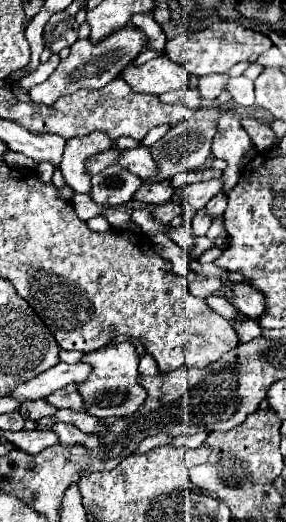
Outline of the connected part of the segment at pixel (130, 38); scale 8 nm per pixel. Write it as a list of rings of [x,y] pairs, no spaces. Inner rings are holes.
[[[137,27],[119,29],[119,31],[111,33],[109,37],[105,37],[105,39],[99,41],[99,43],[93,43],[91,39],[79,39],[79,41],[71,47],[69,57],[59,63],[59,67],[51,73],[51,77],[49,77],[47,81],[43,81],[41,85],[33,87],[33,89],[29,91],[29,97],[31,97],[31,101],[35,101],[35,103],[51,105],[51,103],[57,101],[57,97],[75,93],[77,89],[101,89],[101,87],[105,87],[113,77],[119,77],[119,73],[121,73],[127,65],[131,65],[141,51],[145,51],[147,43],[149,43],[149,41],[147,41],[145,33],[141,33],[141,29],[137,29]]]

